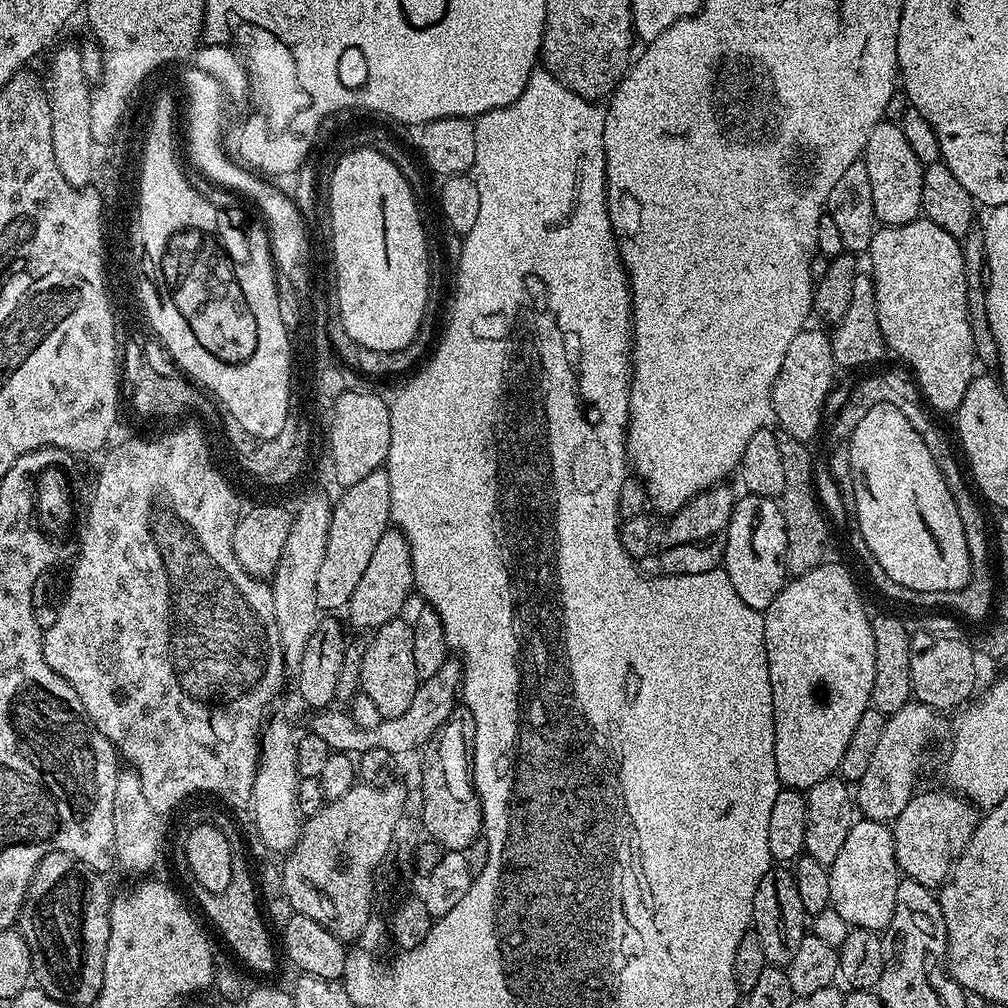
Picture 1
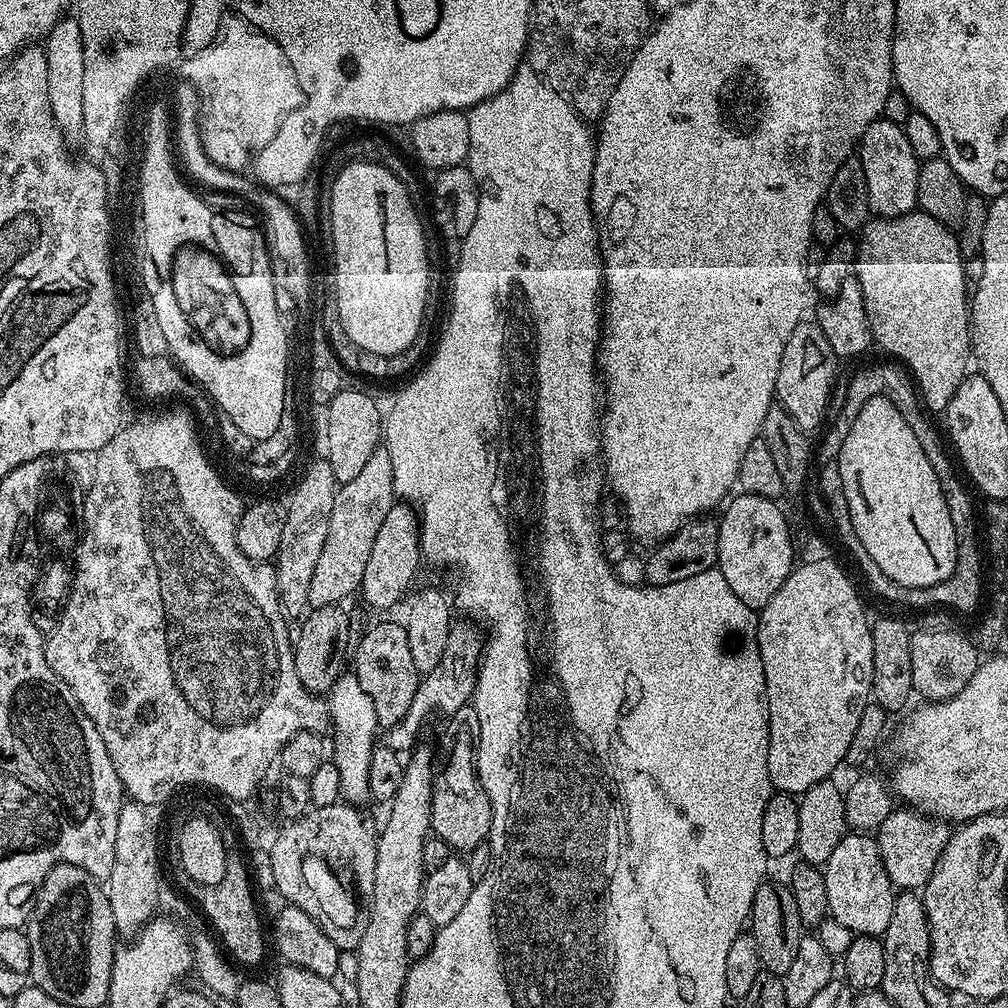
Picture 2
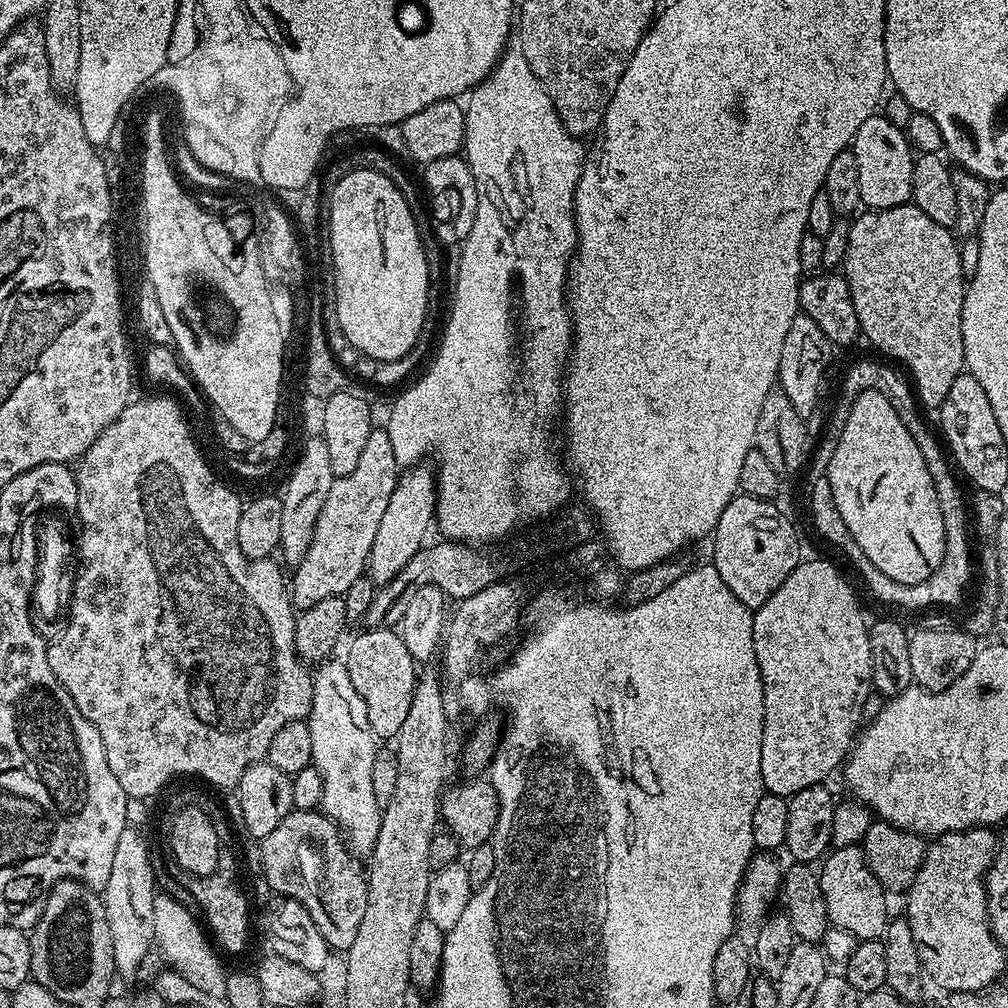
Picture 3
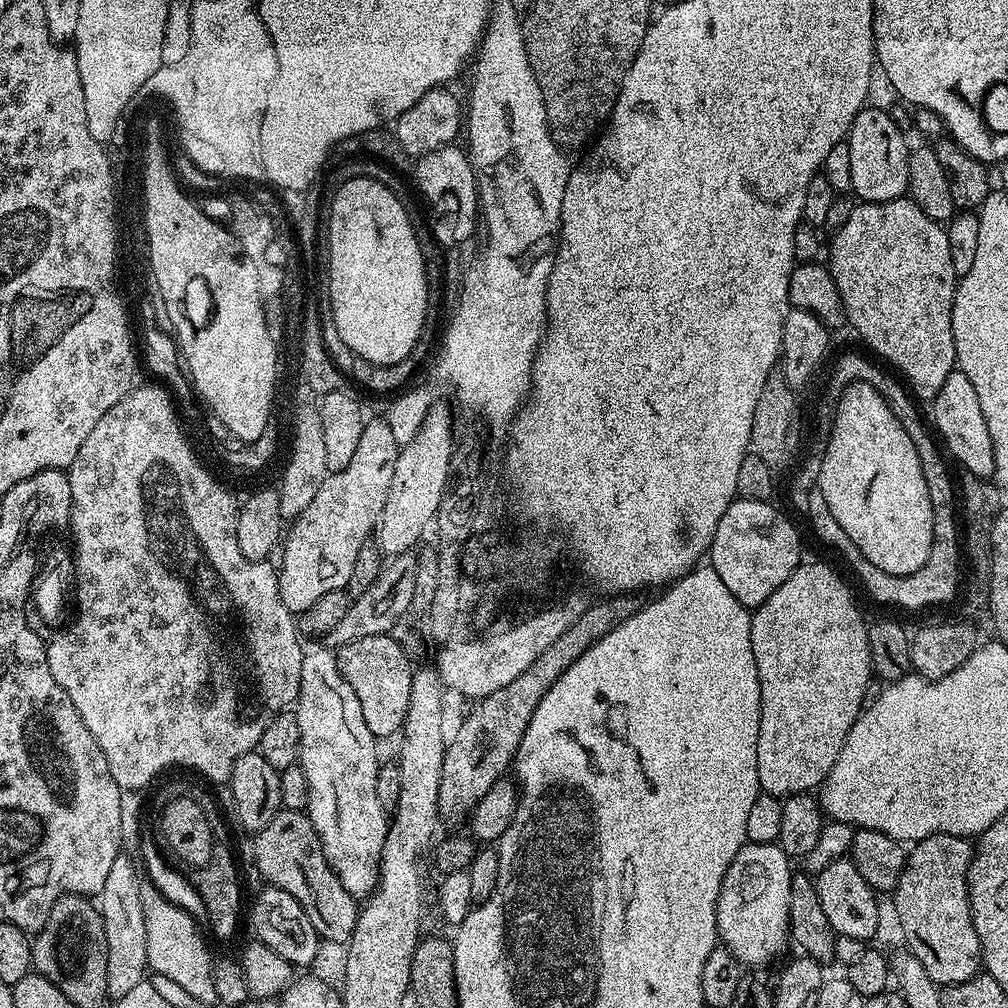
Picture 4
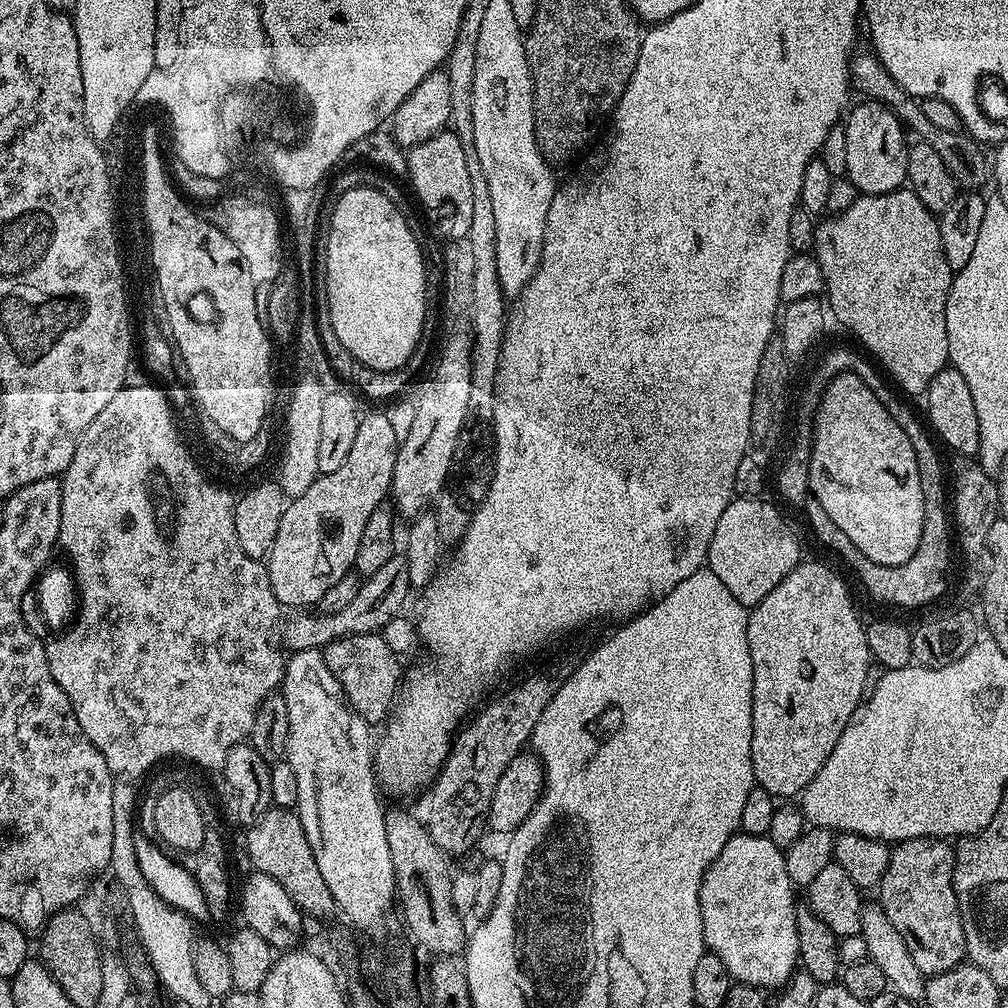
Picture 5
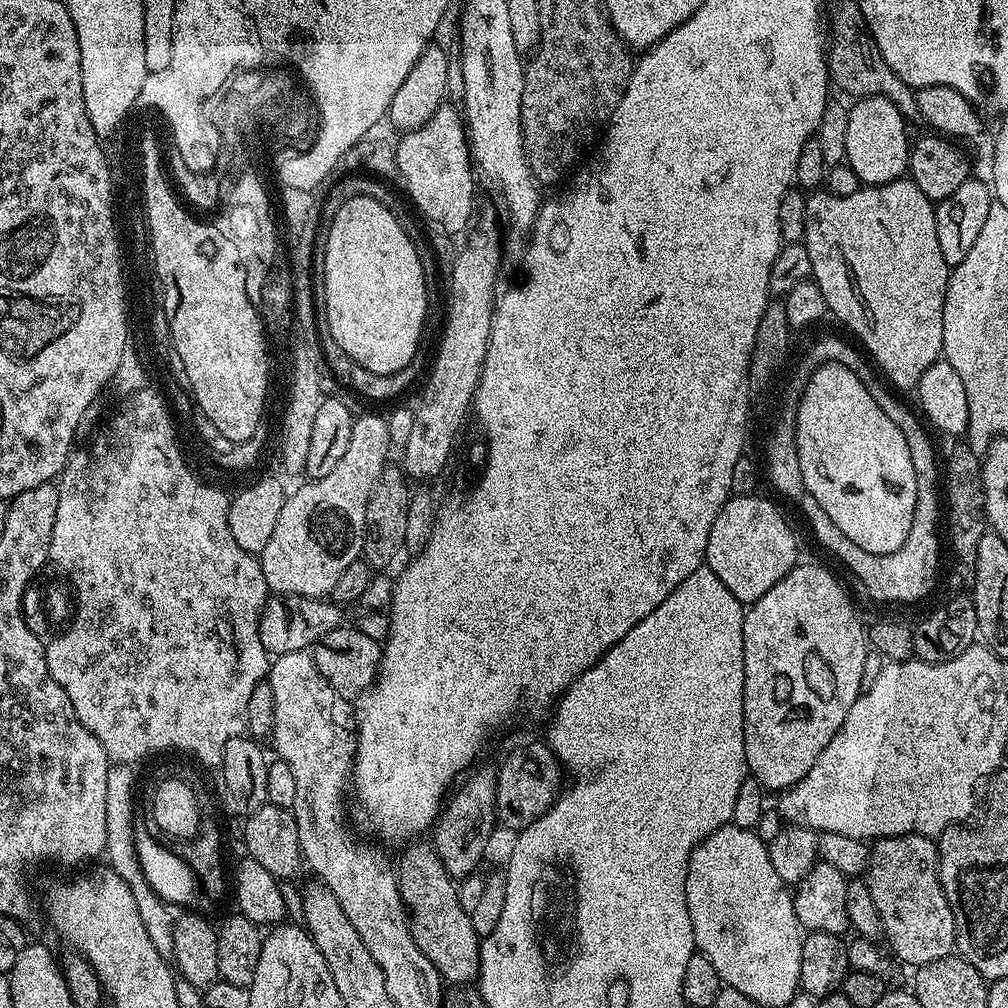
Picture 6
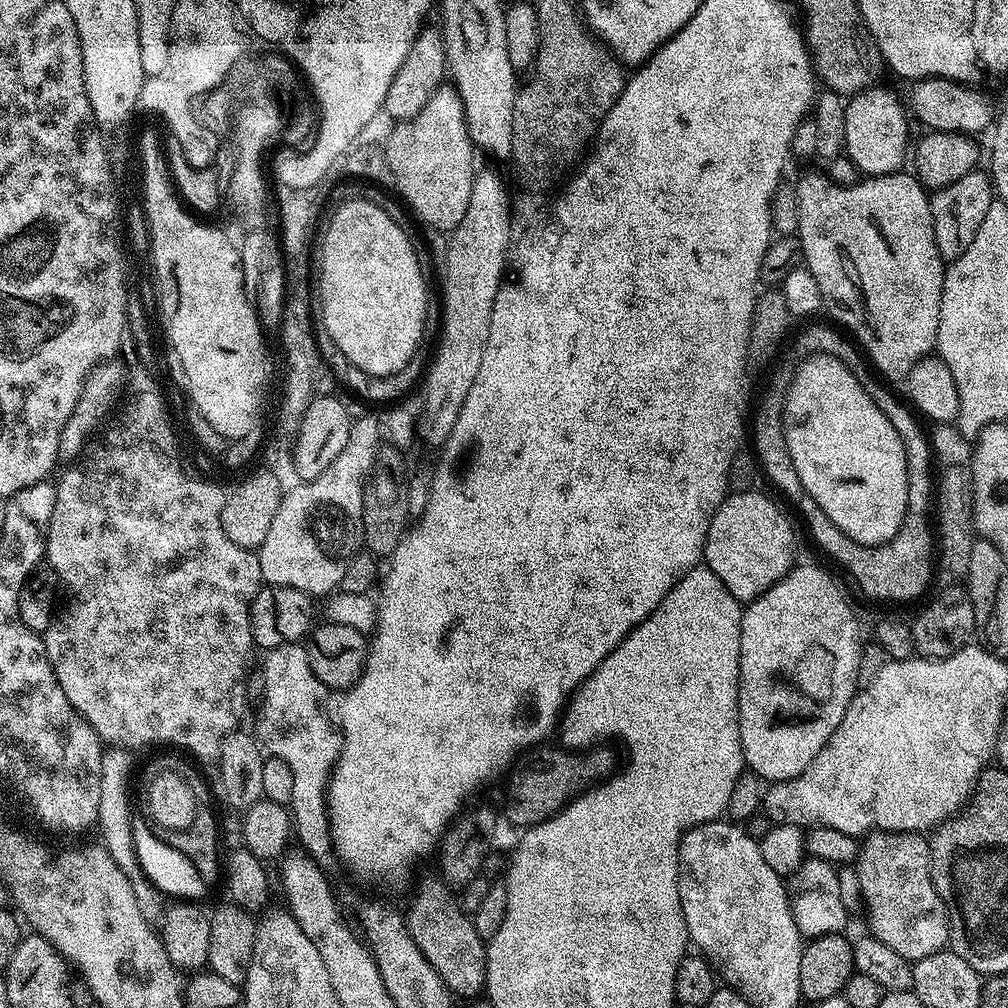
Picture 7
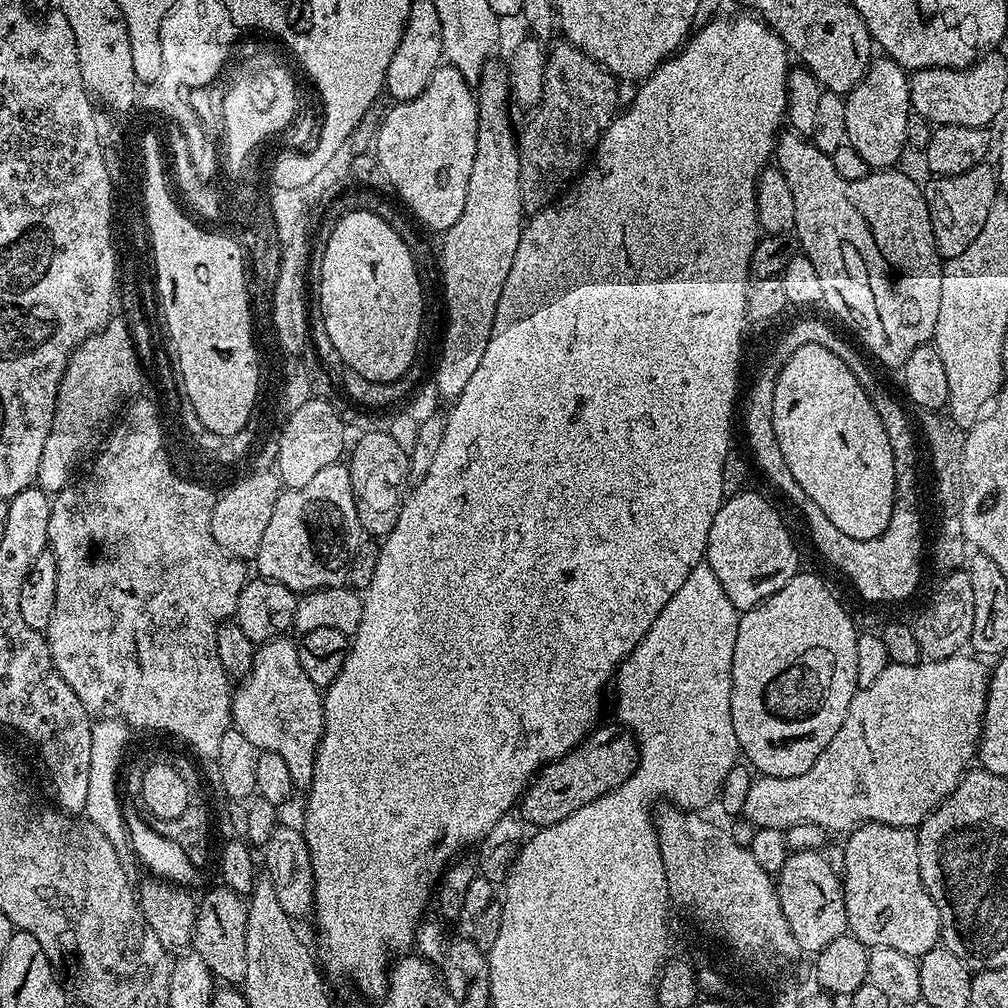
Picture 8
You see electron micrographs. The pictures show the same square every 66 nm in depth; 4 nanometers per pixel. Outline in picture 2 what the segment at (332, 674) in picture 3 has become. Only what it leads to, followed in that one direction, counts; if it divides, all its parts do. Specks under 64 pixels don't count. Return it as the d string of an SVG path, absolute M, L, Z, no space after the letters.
M341 674L334 683L332 683L332 691L327 693L328 713L332 719L330 725L331 735L336 735L330 740L330 748L336 751L334 763L338 766L338 774L342 778L342 786L340 791L343 799L347 803L355 806L364 806L369 803L370 795L368 787L370 786L370 760L374 745L378 740L378 725L376 715L374 714L374 702L370 702L370 694L366 694L366 690L362 690L362 682L358 682L358 678L354 674Z

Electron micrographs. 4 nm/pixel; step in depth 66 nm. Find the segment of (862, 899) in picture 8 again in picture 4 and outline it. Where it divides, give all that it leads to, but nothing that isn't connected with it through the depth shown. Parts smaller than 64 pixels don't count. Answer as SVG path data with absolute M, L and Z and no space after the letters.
M934 834L925 840L917 840L911 845L910 851L907 853L904 869L900 875L894 889L894 897L896 896L896 916L900 919L900 928L904 931L903 943L907 949L917 956L918 961L925 967L926 974L930 976L937 986L947 986L950 984L961 984L970 978L974 978L981 971L982 957L980 954L980 939L974 930L974 922L972 921L972 907L968 901L968 867L972 865L972 854L974 844L971 839L955 836L954 834Z

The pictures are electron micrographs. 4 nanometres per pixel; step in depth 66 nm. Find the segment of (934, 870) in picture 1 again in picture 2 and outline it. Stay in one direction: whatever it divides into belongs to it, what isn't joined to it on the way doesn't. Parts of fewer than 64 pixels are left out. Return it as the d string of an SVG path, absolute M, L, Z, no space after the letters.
M900 806L890 813L886 822L875 829L874 835L882 854L882 866L886 866L886 874L893 889L920 890L930 874L934 874L934 866L938 866L938 858L948 844L950 828L943 820L926 816L907 806Z

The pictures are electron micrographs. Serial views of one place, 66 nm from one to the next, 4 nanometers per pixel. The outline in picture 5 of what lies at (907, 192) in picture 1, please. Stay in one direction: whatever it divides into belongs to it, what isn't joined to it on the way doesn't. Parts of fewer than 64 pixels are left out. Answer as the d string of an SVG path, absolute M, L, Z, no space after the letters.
M865 99L849 111L843 125L846 134L846 178L857 193L877 196L905 187L908 178L909 141L904 141L906 128L891 109L873 99Z

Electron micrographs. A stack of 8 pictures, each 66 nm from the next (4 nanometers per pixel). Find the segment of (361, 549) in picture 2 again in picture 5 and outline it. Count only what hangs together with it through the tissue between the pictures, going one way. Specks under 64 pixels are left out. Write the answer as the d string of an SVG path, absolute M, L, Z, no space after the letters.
M372 412L369 416L368 413L361 415L358 435L350 445L350 455L346 457L346 462L342 462L338 470L317 476L310 490L306 490L306 494L287 501L282 522L278 522L278 534L274 538L274 546L266 557L270 586L274 590L276 601L285 609L304 610L309 606L319 605L322 594L326 594L326 590L330 590L334 582L338 582L353 571L363 530L366 529L366 524L376 508L385 503L392 486L398 447L393 427L390 426L392 419L391 415L383 416L380 412Z

